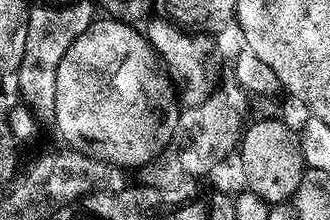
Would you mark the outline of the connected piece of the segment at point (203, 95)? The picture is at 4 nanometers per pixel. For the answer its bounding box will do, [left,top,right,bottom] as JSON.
[143,17,222,108]

